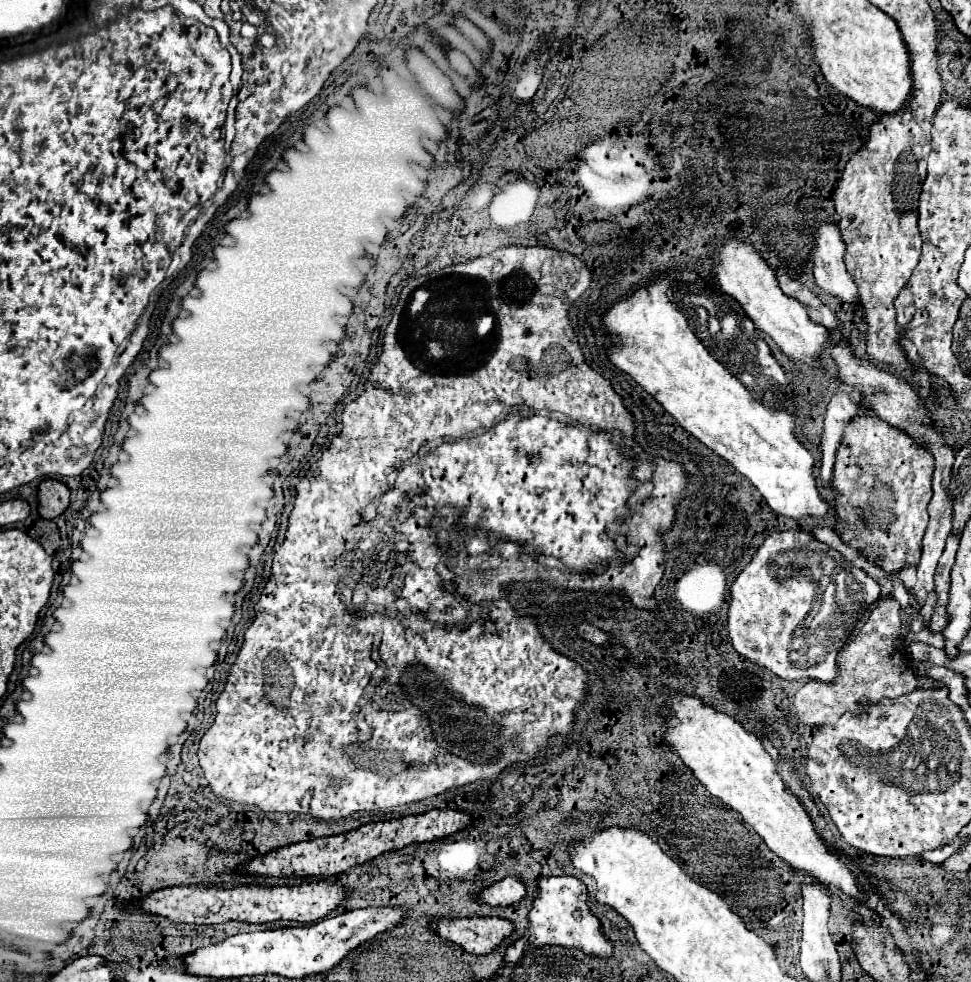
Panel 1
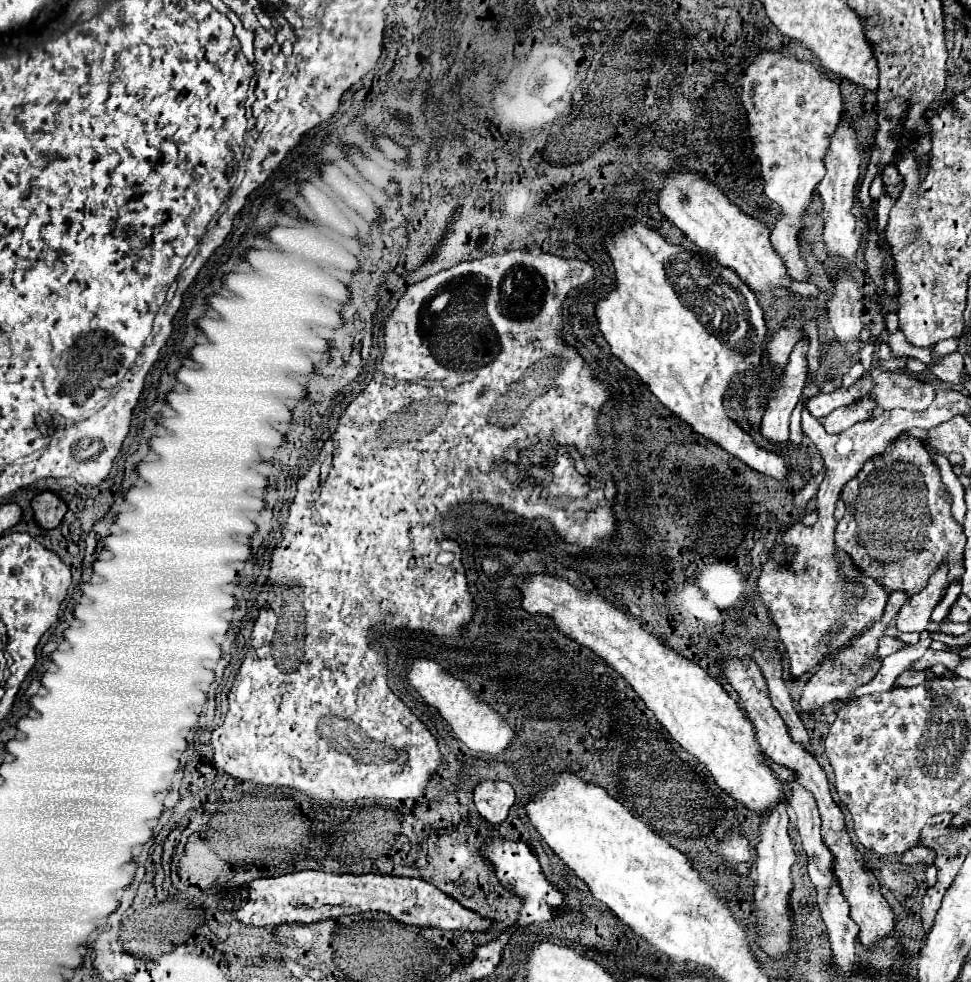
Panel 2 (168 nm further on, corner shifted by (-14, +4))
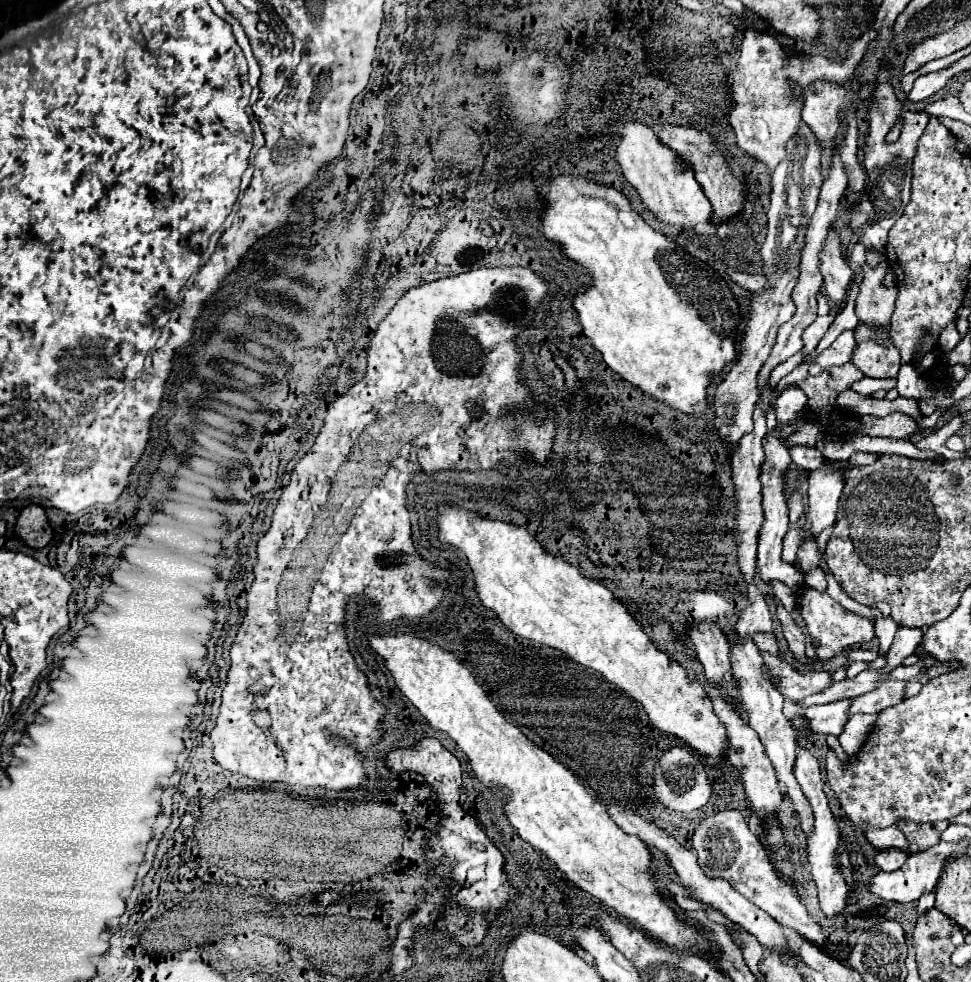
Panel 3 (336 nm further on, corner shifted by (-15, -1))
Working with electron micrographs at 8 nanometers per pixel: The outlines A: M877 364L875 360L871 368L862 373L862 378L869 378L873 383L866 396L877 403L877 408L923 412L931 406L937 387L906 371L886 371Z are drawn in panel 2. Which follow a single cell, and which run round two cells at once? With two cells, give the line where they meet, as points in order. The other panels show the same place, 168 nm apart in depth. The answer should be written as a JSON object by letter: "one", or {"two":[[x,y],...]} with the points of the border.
{"A":"one"}

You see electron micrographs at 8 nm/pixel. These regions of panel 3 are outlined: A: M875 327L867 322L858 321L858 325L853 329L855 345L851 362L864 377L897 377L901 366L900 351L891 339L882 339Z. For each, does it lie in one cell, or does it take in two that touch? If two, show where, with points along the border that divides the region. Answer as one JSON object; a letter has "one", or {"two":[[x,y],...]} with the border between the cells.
{"A":"one"}

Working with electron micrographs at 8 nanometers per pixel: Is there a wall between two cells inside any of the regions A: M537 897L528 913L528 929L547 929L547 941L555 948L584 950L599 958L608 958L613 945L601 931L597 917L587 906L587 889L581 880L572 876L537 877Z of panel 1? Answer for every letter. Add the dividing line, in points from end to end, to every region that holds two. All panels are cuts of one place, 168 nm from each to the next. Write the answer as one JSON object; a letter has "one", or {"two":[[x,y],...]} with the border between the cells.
{"A":"one"}

